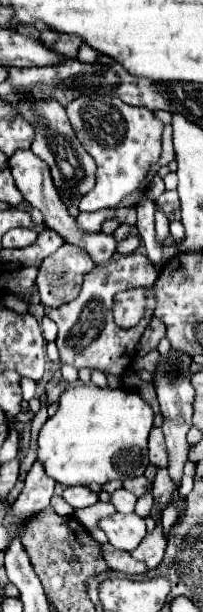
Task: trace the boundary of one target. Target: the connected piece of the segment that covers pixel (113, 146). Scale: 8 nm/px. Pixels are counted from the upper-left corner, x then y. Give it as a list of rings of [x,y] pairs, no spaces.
[[[81,95],[67,105],[67,115],[77,139],[97,163],[97,185],[81,201],[81,211],[97,211],[117,207],[125,197],[131,197],[145,185],[147,171],[161,157],[163,123],[145,107],[133,107],[115,95]]]

